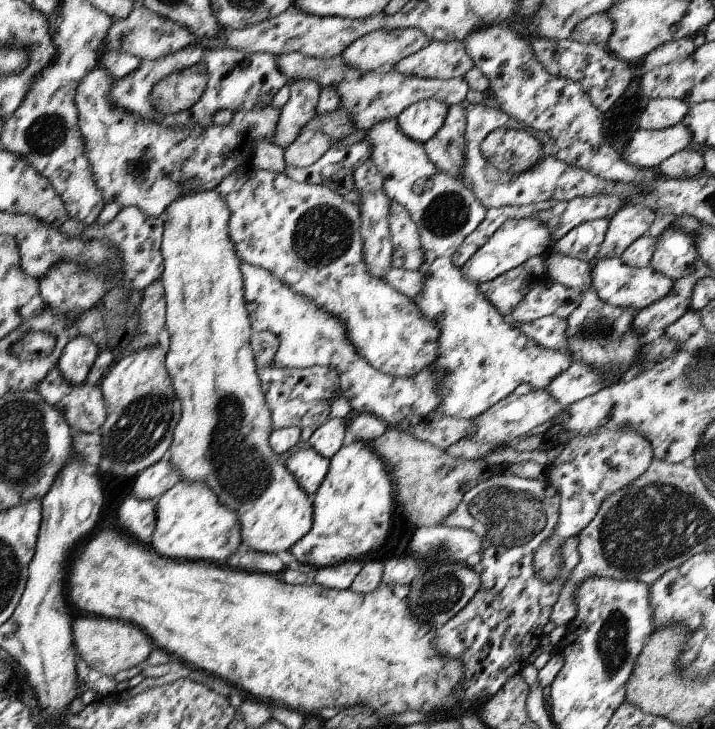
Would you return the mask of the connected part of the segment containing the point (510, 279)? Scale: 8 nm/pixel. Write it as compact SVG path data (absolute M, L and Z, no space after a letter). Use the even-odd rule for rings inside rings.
M539 255L494 280L478 285L478 292L496 306L502 317L509 319L524 296L550 278L546 270L546 257Z

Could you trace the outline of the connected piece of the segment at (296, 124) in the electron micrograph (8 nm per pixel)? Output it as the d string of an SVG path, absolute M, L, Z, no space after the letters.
M294 80L290 85L290 100L281 109L273 144L286 149L300 135L302 128L317 116L319 96L323 89L316 80Z

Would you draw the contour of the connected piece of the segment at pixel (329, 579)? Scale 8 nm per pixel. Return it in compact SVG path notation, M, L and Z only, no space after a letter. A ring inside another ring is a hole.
M358 559L346 560L335 566L314 570L311 578L315 584L320 584L324 588L345 590L350 588L363 566Z

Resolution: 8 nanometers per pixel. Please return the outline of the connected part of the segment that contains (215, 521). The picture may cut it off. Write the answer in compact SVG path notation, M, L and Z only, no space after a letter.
M178 482L162 494L156 504L156 526L152 546L160 556L176 560L206 560L224 562L232 552L240 553L242 526L238 514L224 506L218 496L204 482Z

